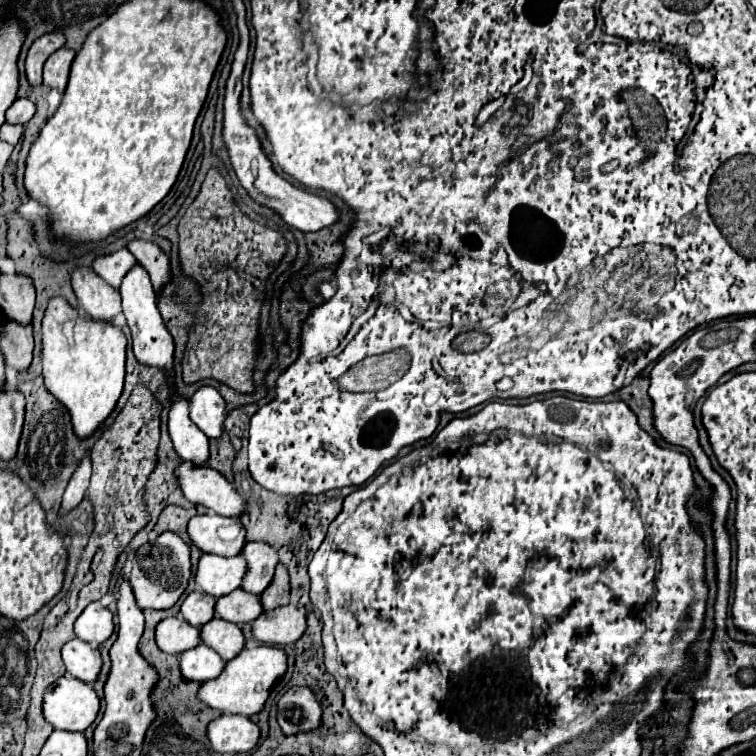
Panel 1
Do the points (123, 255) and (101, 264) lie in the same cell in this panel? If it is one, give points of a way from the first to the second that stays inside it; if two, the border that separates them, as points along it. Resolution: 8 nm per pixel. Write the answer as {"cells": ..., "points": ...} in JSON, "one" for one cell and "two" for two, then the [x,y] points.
{"cells":"one","points":[[112,260]]}

